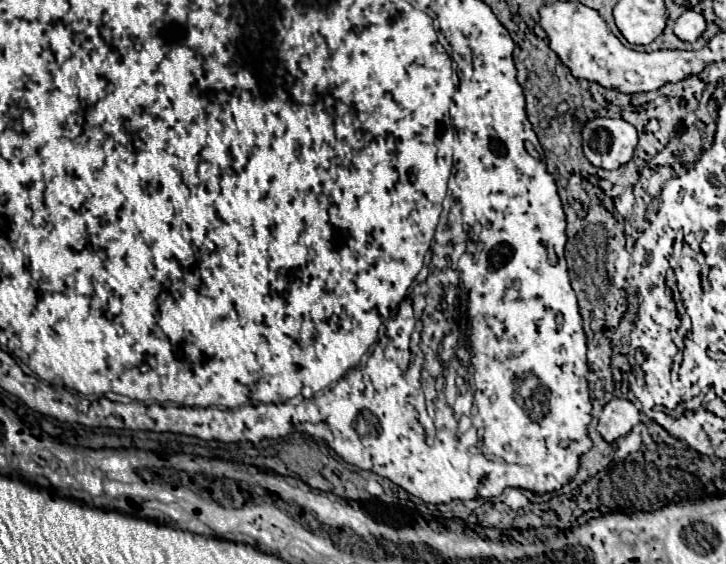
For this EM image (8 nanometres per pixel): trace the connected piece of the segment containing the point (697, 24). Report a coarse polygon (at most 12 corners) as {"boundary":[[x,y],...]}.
{"boundary":[[693,10],[679,16],[675,34],[685,42],[695,42],[707,24]]}

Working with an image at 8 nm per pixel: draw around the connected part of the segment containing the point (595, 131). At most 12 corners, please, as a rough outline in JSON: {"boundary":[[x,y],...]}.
{"boundary":[[595,118],[583,128],[593,166],[617,170],[637,146],[625,120]]}

